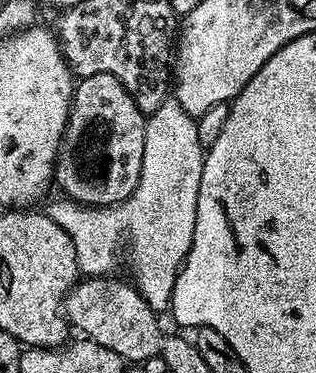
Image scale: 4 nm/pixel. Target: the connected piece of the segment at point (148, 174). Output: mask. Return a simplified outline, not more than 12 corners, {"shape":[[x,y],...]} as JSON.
{"shape":[[174,97],[146,120],[126,201],[58,197],[43,212],[79,272],[112,272],[170,310],[192,247],[205,149]]}

